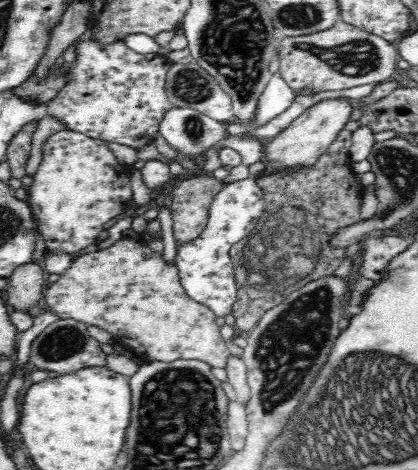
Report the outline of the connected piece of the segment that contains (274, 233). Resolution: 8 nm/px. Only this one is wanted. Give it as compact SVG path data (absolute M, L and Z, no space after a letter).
M344 128L328 150L321 154L311 167L292 174L278 171L255 178L256 184L264 191L263 213L260 214L259 221L252 227L248 237L232 245L229 252L237 284L237 298L231 310L237 334L254 328L262 315L278 306L288 293L308 282L316 282L332 274L345 258L344 248L333 248L330 245L330 238L339 228L361 220L359 210L364 187L349 164L349 150L352 146L354 146L352 132Z

